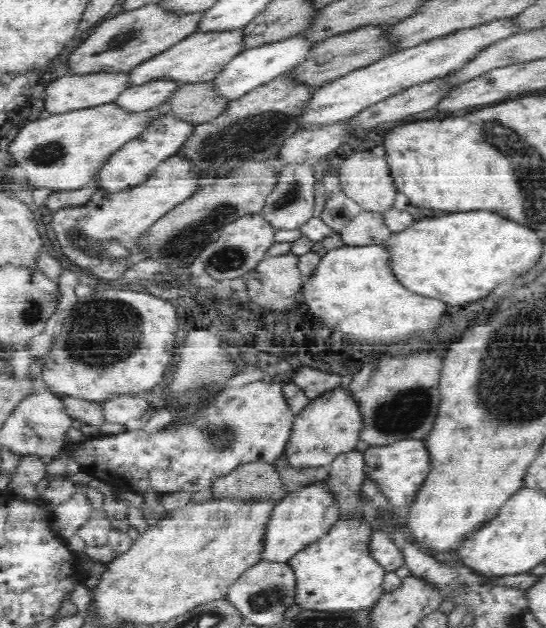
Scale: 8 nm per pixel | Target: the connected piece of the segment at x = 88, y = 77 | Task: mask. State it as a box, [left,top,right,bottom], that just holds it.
[46,71,132,113]

